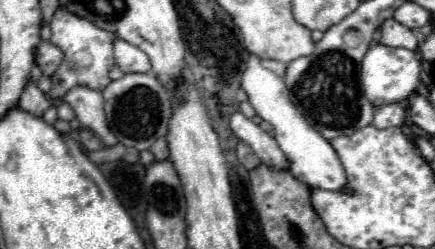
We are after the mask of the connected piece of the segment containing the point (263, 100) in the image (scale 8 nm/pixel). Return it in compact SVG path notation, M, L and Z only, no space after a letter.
M250 55L246 61L246 69L242 73L240 85L246 91L248 101L256 109L256 113L274 127L274 139L280 145L280 149L284 151L286 161L290 163L288 171L296 179L304 181L308 187L320 187L320 189L330 189L330 191L342 189L342 185L346 183L346 175L344 175L344 169L342 169L342 163L340 163L336 151L312 125L306 123L302 113L298 109L294 109L294 105L288 97L284 79L278 77L276 73L272 73L270 69L264 69L256 55Z

